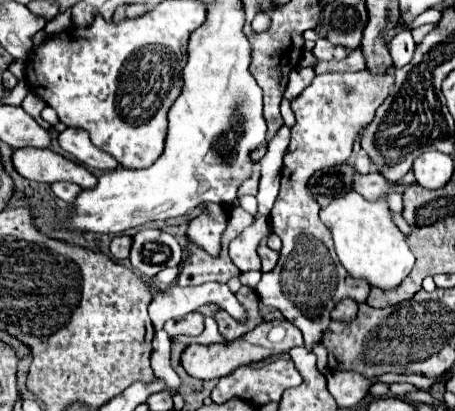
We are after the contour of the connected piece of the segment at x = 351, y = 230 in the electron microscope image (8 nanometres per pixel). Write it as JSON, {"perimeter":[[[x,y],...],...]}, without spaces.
{"perimeter":[[[352,191],[322,209],[320,219],[330,229],[334,251],[350,277],[364,279],[370,287],[390,291],[396,289],[412,271],[414,255],[408,249],[402,231],[392,223],[390,209],[384,199],[370,203],[360,197],[360,193]]]}

